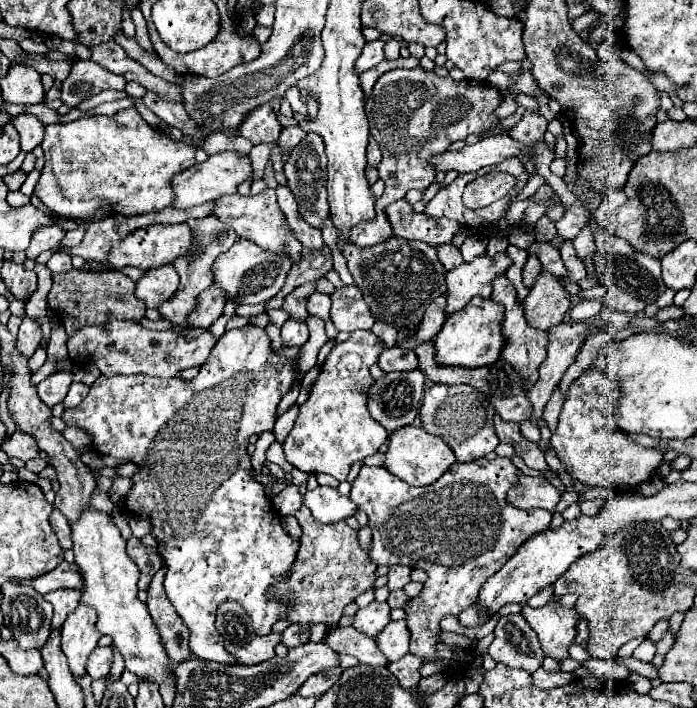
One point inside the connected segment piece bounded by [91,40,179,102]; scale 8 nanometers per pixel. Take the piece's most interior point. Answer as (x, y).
(110, 55)

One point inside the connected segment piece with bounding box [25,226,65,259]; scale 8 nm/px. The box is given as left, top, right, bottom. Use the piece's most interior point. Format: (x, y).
(46, 237)

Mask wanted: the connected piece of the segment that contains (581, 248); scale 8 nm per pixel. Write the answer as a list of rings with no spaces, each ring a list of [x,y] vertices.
[[[583,228],[581,234],[573,240],[573,246],[575,246],[575,252],[577,252],[577,258],[579,260],[593,260],[595,256],[595,242],[591,238],[591,230]]]

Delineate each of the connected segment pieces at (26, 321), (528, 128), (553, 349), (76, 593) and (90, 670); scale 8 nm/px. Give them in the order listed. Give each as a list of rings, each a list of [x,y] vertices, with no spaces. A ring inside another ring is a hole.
[[[23,318],[23,324],[19,328],[19,334],[17,334],[17,350],[25,356],[25,358],[31,358],[35,354],[35,350],[39,348],[39,342],[41,342],[41,330],[39,330],[39,324],[33,320],[33,318]]]
[[[525,110],[523,118],[509,130],[509,134],[517,140],[525,142],[539,142],[543,140],[543,134],[547,130],[547,120],[539,110]]]
[[[563,322],[563,324],[555,326],[555,330],[549,330],[547,358],[545,358],[545,362],[539,366],[539,380],[533,384],[531,390],[527,390],[527,398],[529,398],[531,404],[533,404],[533,418],[519,424],[521,430],[523,430],[523,436],[529,438],[531,442],[539,442],[539,440],[541,440],[541,434],[539,434],[539,428],[537,428],[537,420],[541,418],[543,408],[545,408],[545,404],[549,402],[549,396],[551,396],[553,388],[561,382],[565,370],[575,362],[573,358],[575,358],[575,354],[579,352],[579,348],[583,346],[585,338],[589,336],[589,332],[595,332],[595,330],[605,330],[605,326],[599,326],[599,324],[593,324],[593,322]]]
[[[53,590],[51,594],[45,596],[45,600],[51,602],[55,608],[55,616],[53,616],[53,624],[51,624],[51,628],[55,632],[57,630],[61,632],[65,618],[71,614],[71,610],[75,610],[79,606],[79,598],[81,598],[81,590]]]
[[[107,646],[107,648],[95,648],[91,652],[91,658],[87,662],[87,674],[93,678],[93,680],[99,680],[99,678],[105,678],[111,670],[111,664],[113,664],[113,648]]]

